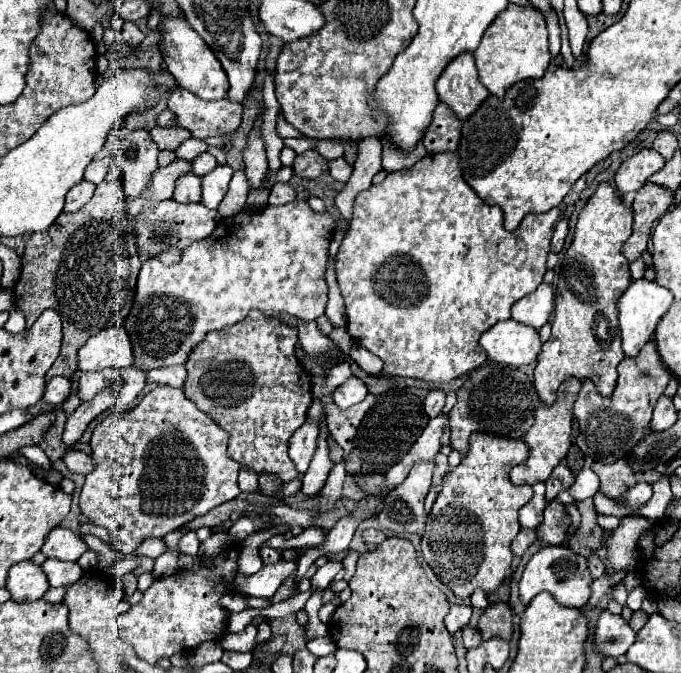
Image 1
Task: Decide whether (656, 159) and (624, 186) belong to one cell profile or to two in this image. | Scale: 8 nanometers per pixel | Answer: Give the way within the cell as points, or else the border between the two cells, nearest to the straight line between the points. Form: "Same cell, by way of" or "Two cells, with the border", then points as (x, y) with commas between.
Same cell, by way of (632, 166)

